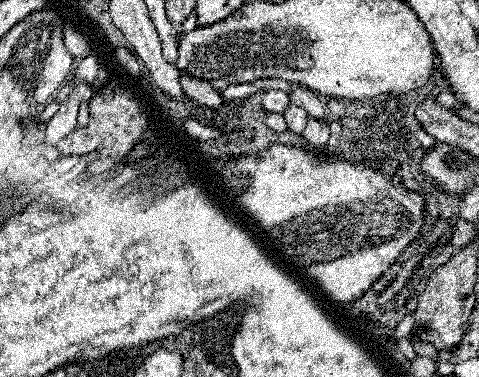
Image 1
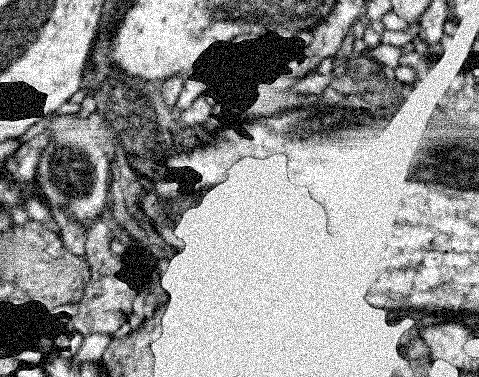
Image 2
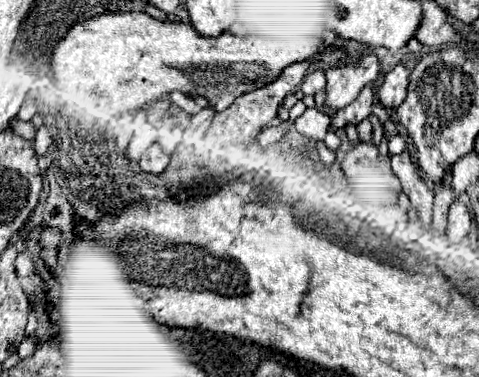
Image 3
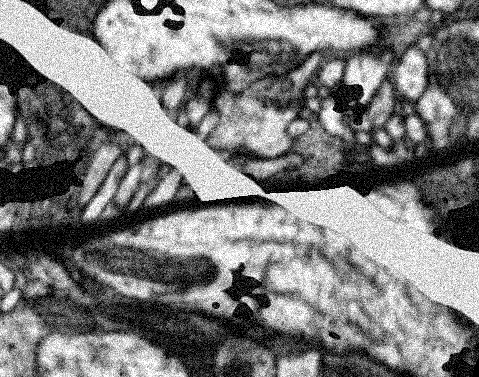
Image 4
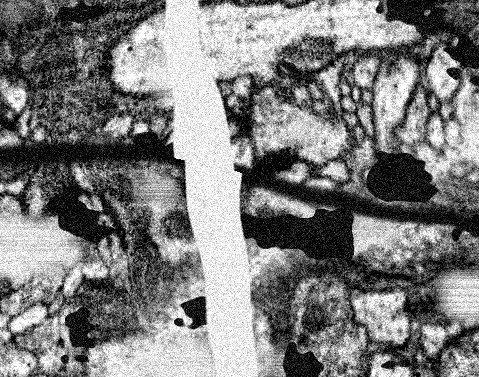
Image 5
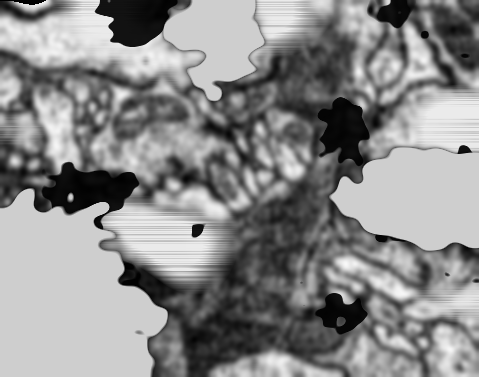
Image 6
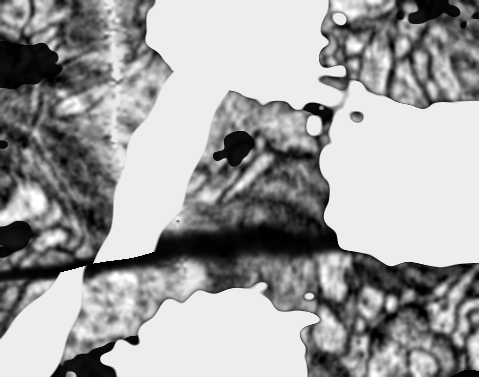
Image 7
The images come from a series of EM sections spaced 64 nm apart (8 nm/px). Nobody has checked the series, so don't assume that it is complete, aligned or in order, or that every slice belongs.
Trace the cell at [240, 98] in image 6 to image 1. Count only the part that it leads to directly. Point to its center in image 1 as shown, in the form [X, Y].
[275, 101]

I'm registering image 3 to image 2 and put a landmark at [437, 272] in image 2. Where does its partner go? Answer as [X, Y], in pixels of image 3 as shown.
[316, 330]

